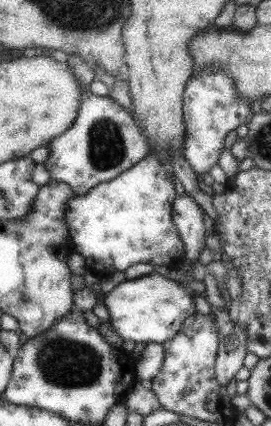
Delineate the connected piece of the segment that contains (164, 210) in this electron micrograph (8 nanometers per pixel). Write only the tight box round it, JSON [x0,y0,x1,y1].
[65,156,184,273]

